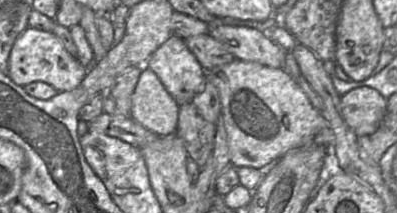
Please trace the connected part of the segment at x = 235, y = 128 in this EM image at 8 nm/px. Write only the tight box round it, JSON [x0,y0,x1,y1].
[207,59,335,169]

